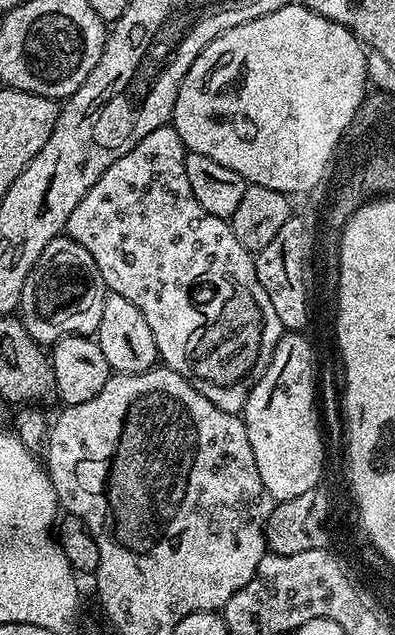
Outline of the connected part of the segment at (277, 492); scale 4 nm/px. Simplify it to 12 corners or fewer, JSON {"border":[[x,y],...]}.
{"border":[[277,342],[241,413],[275,502],[319,473],[315,352]]}

